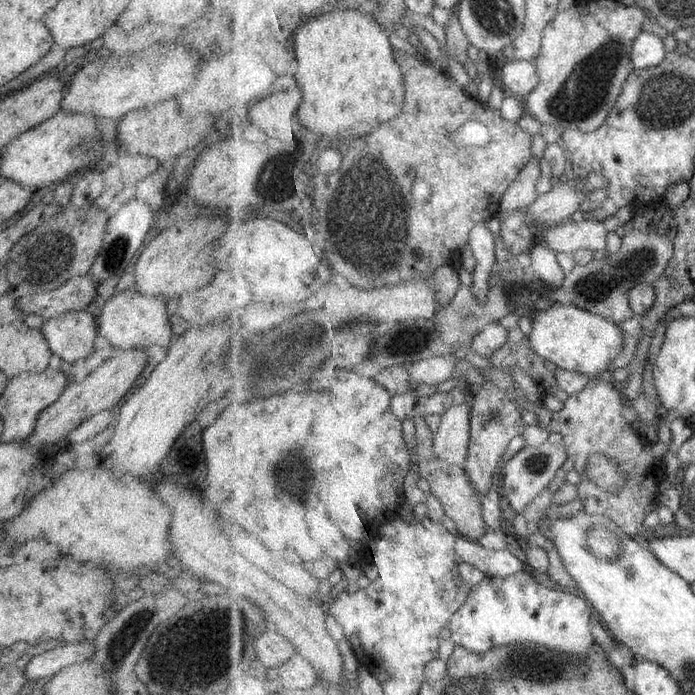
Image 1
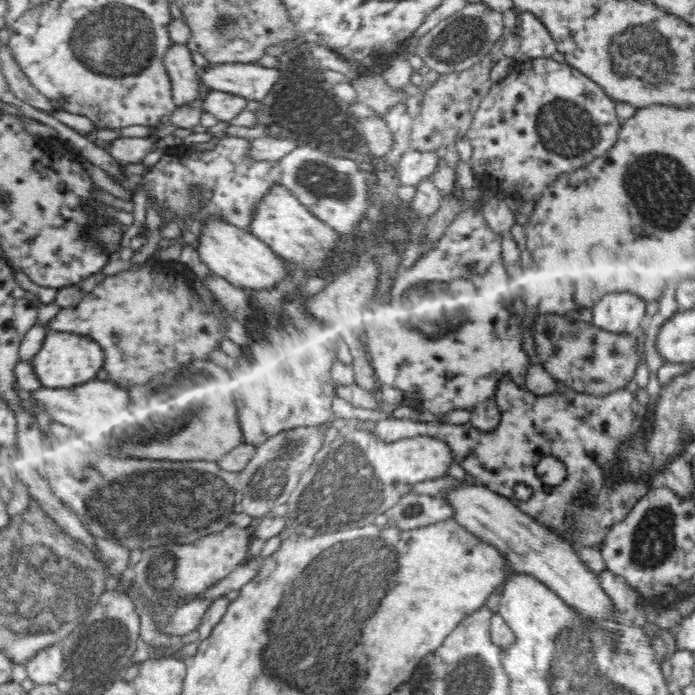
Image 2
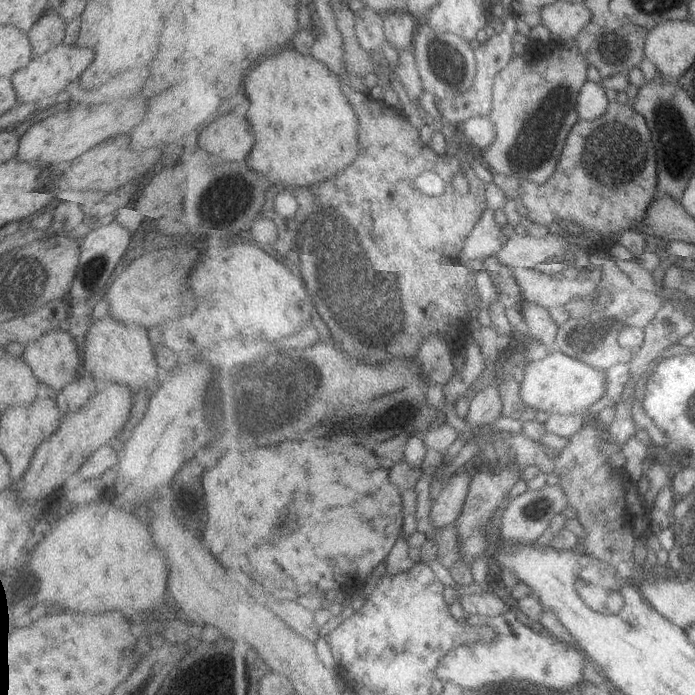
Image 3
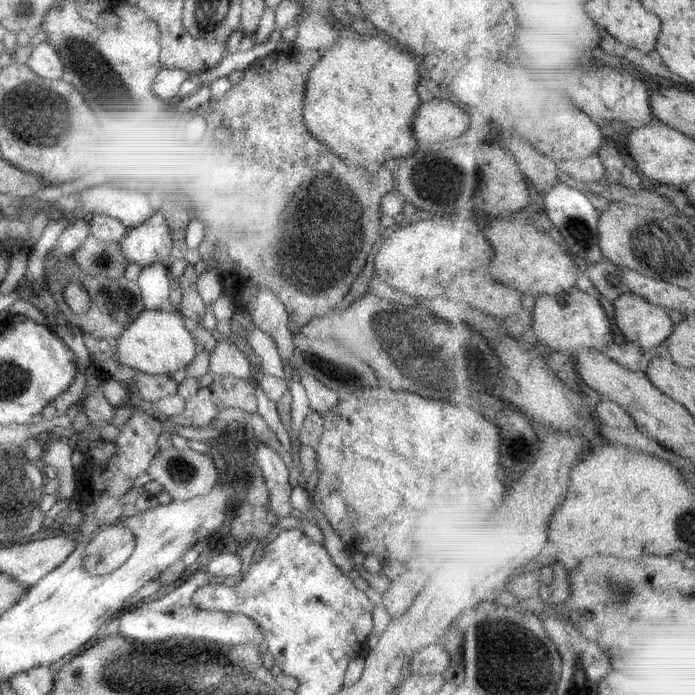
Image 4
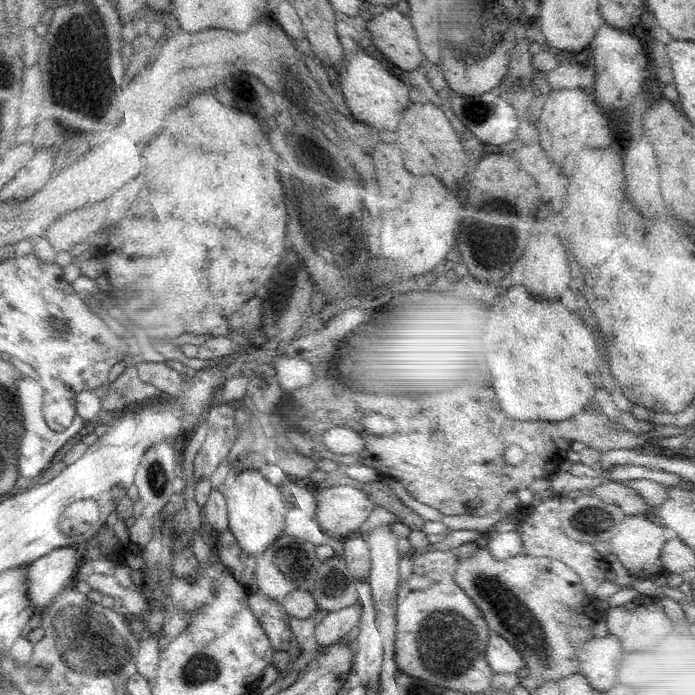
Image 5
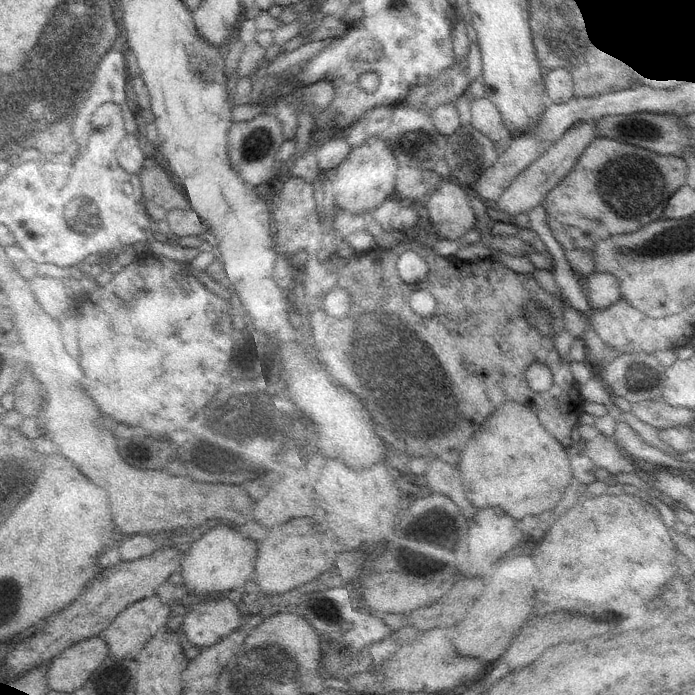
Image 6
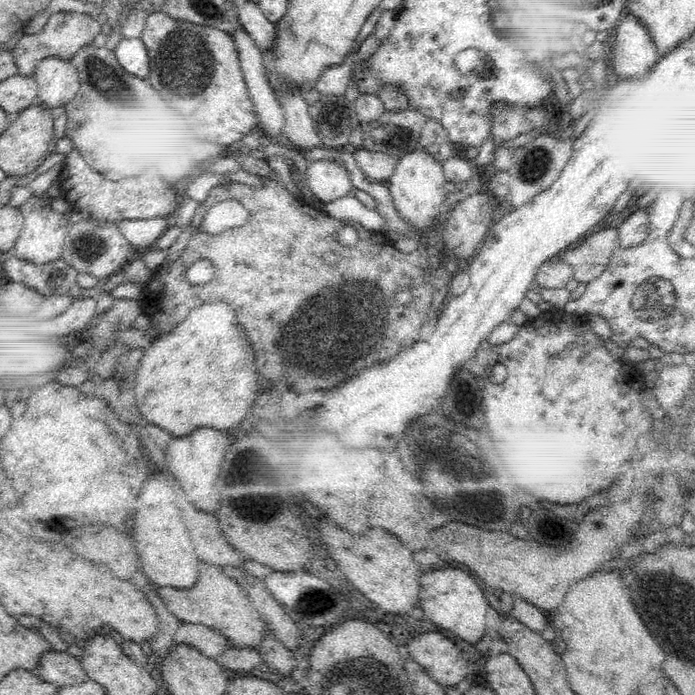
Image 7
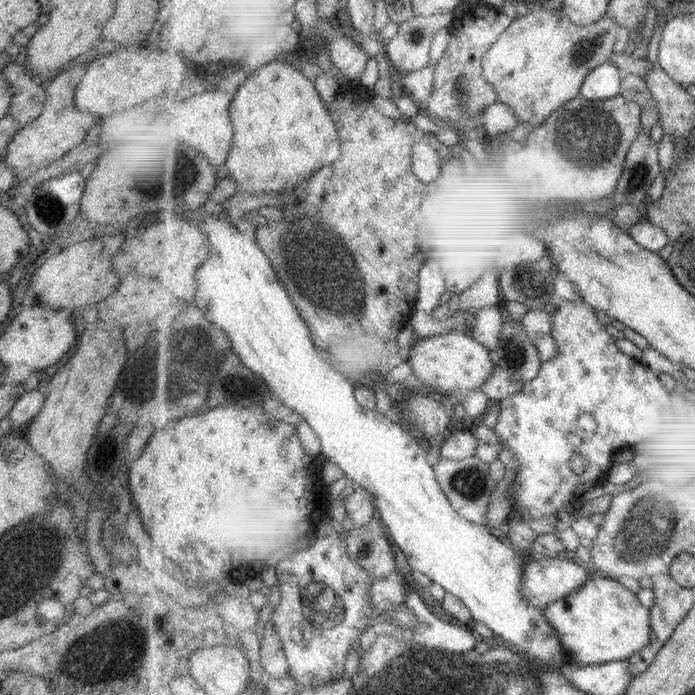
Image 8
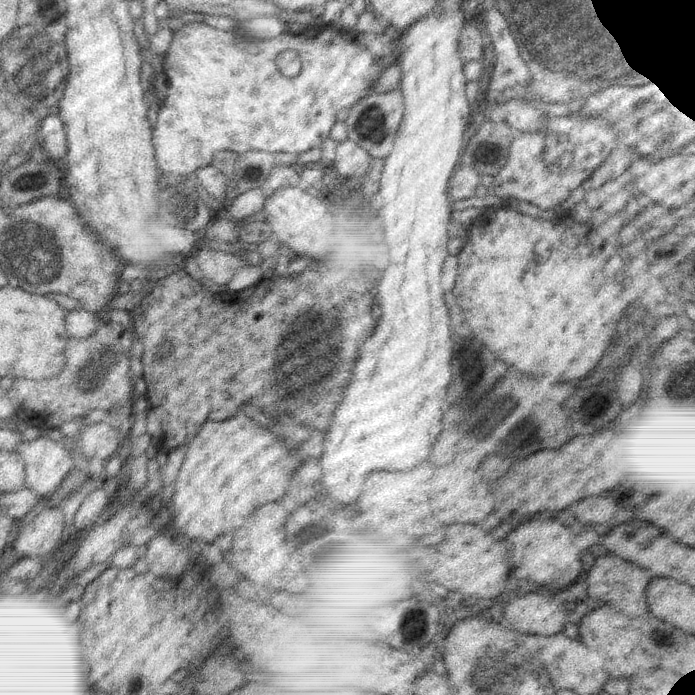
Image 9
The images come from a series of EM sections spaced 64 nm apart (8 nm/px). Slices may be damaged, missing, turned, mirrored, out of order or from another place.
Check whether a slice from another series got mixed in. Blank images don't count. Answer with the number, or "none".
2

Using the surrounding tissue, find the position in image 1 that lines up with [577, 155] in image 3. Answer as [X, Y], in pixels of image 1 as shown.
[627, 101]

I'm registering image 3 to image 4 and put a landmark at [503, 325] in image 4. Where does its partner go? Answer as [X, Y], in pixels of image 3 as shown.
[181, 364]

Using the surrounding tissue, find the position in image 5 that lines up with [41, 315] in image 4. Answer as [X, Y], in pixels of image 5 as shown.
[275, 645]

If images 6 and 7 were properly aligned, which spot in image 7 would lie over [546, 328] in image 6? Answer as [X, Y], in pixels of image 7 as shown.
[210, 223]

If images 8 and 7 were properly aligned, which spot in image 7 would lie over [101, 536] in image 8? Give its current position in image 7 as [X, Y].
[630, 526]

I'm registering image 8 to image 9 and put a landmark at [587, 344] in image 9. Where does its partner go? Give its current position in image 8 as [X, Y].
[152, 492]

